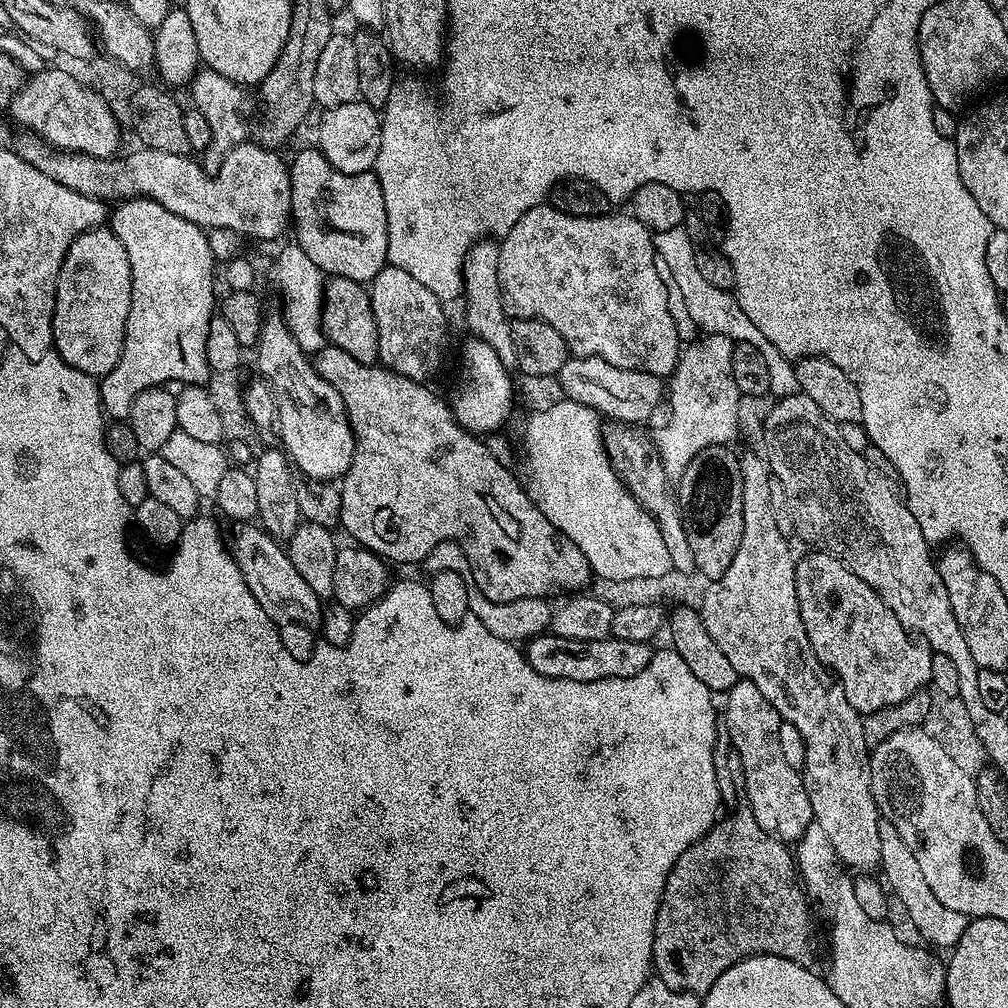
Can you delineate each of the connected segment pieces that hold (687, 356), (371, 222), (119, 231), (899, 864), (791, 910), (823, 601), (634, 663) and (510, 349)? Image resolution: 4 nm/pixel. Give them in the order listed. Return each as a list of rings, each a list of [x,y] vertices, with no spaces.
[[[704,334],[699,338],[700,344],[692,344],[689,348],[687,345],[680,353],[680,361],[676,363],[676,369],[672,371],[670,383],[666,388],[666,404],[667,407],[672,407],[672,413],[669,414],[668,421],[657,430],[656,440],[654,439],[660,466],[664,470],[664,475],[669,478],[679,478],[686,470],[686,466],[690,466],[694,454],[706,450],[706,446],[731,445],[731,440],[737,439],[739,433],[738,400],[741,394],[732,373],[734,341],[722,334]]]
[[[319,147],[304,148],[293,160],[288,170],[290,198],[292,199],[291,223],[296,228],[295,243],[306,252],[310,261],[329,277],[341,276],[367,285],[388,264],[388,227],[386,202],[375,171],[362,174],[342,174],[330,166]]]
[[[144,196],[121,200],[111,209],[110,227],[113,234],[126,246],[132,271],[132,301],[130,314],[126,318],[124,345],[120,361],[100,381],[100,397],[112,398],[114,408],[107,409],[111,421],[126,420],[129,409],[134,406],[134,398],[147,388],[167,385],[168,376],[180,380],[181,385],[207,385],[210,369],[206,362],[206,334],[218,304],[216,288],[212,285],[212,271],[218,268],[217,261],[210,254],[210,242],[205,229],[178,214],[170,214],[166,206],[148,200]]]
[[[881,819],[878,826],[878,842],[882,842],[880,868],[882,873],[884,872],[883,879],[886,881],[887,887],[894,894],[900,894],[904,904],[912,907],[916,925],[930,937],[930,945],[954,946],[958,942],[958,938],[962,938],[969,917],[958,914],[958,910],[950,910],[950,906],[946,906],[942,902],[938,902],[938,898],[934,898],[934,890],[930,890],[930,885],[922,875],[922,870],[918,867],[918,862],[914,858],[910,846],[906,846],[906,842],[902,842],[898,830],[894,830],[892,823],[886,819]]]
[[[747,806],[734,809],[732,816],[728,816],[723,820],[724,817],[701,840],[694,842],[694,846],[690,846],[685,850],[682,858],[678,858],[678,862],[674,862],[674,866],[666,878],[664,897],[660,900],[660,909],[656,915],[657,921],[654,926],[652,966],[658,979],[666,987],[673,988],[676,992],[706,993],[710,990],[710,986],[714,986],[714,982],[718,982],[718,978],[722,978],[722,974],[726,974],[726,970],[730,970],[732,964],[737,964],[748,956],[777,956],[778,958],[786,958],[790,962],[805,966],[813,963],[811,961],[812,924],[808,921],[808,904],[810,905],[810,900],[806,895],[805,889],[802,887],[796,861],[793,853],[790,851],[789,845],[785,841],[775,840],[773,836],[763,832],[758,826],[751,808]]]
[[[819,550],[809,553],[796,560],[796,597],[802,626],[806,626],[814,654],[839,680],[850,706],[867,714],[921,691],[930,681],[932,649],[913,638],[894,610],[837,556]]]
[[[545,634],[527,641],[526,657],[530,666],[546,678],[562,678],[574,682],[594,682],[606,678],[630,678],[650,662],[654,648],[651,643],[621,640],[571,640]]]
[[[485,238],[477,242],[464,259],[464,286],[462,305],[464,320],[475,339],[486,342],[498,354],[504,365],[515,365],[514,340],[510,338],[510,317],[504,310],[498,282],[498,254],[500,245],[495,239]]]

